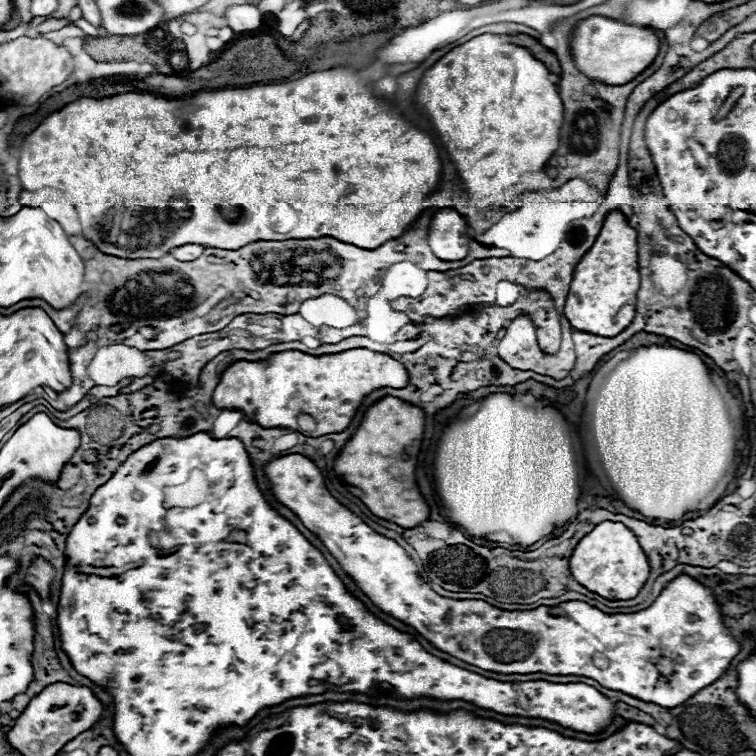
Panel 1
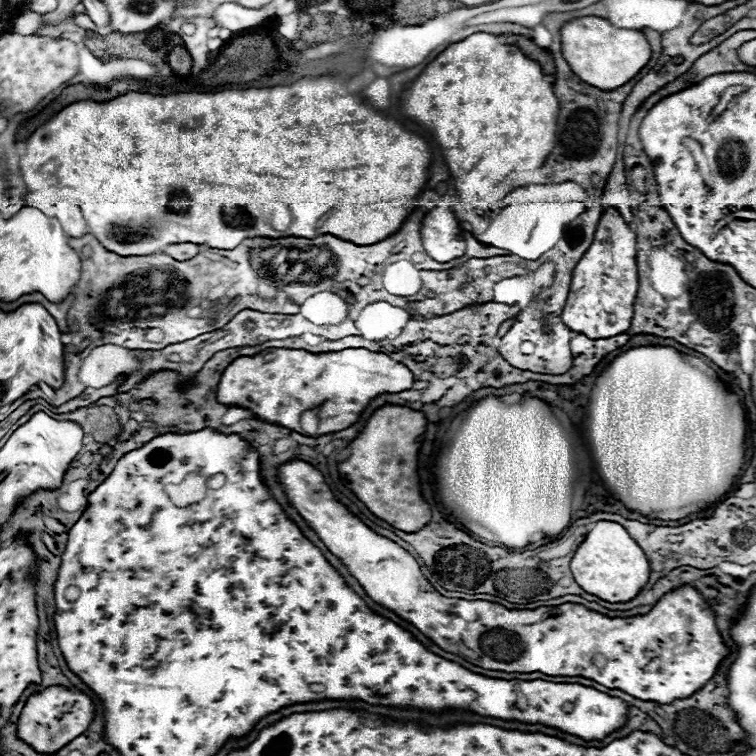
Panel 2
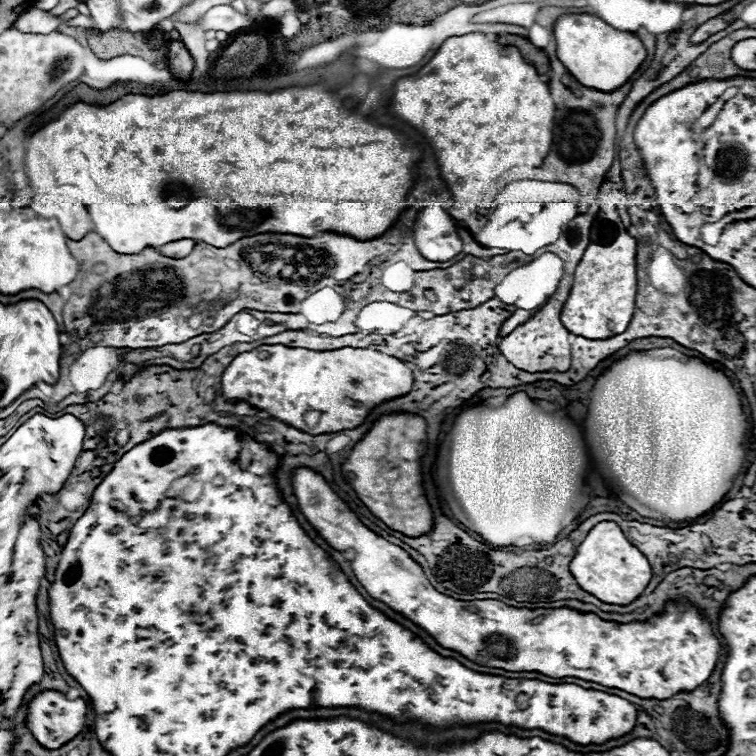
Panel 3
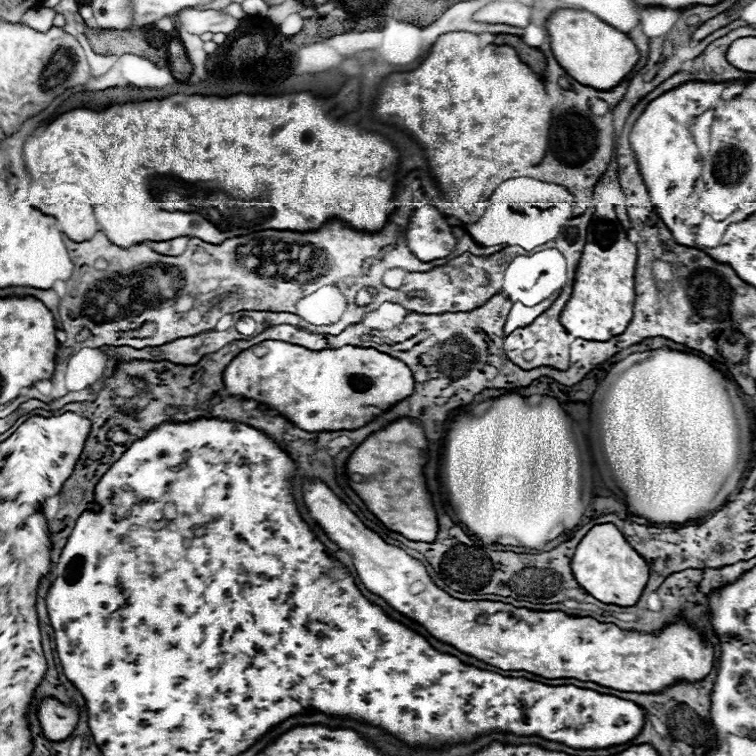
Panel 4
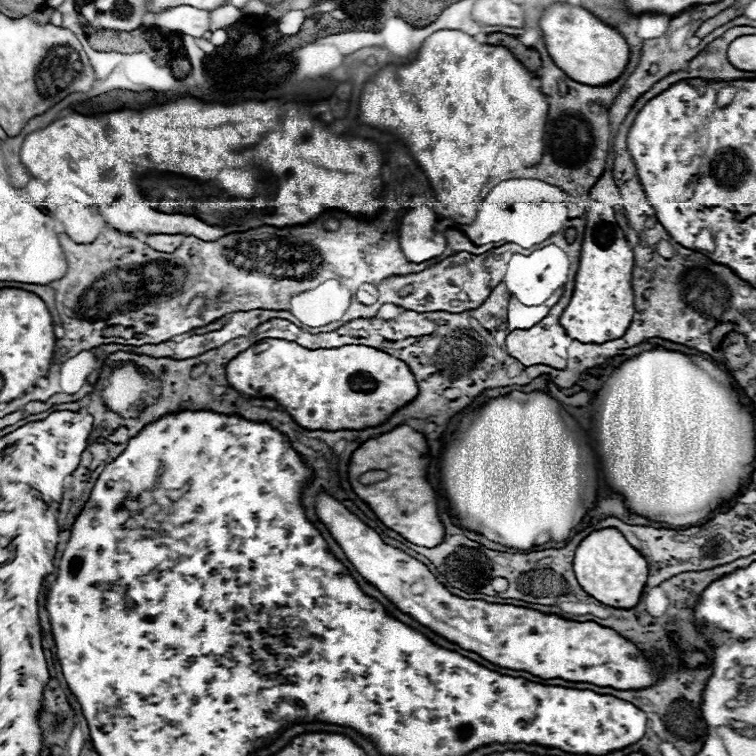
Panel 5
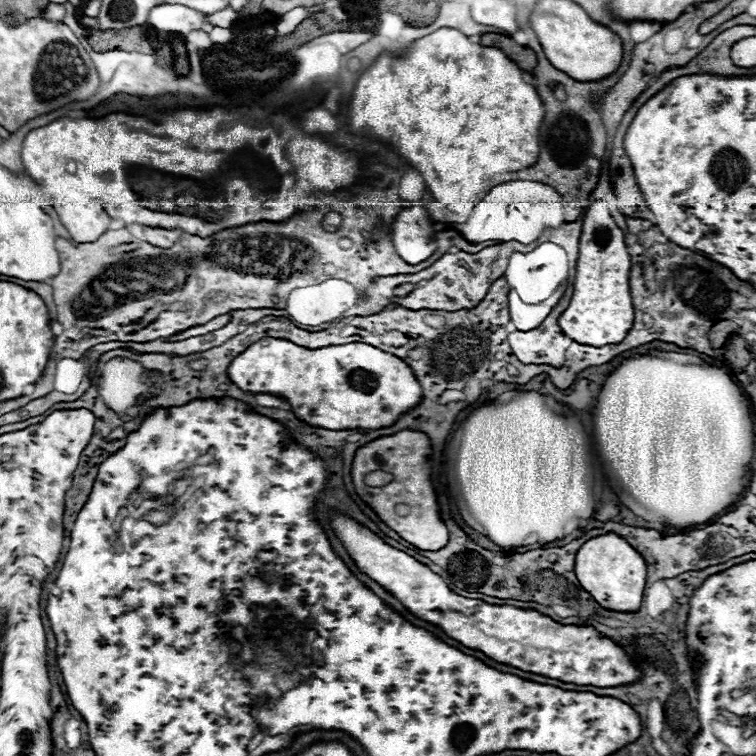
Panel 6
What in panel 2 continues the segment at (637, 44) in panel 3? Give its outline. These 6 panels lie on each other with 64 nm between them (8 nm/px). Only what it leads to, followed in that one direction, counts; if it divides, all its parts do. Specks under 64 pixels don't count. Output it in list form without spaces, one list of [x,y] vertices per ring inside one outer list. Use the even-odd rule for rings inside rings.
[[[584,16],[574,18],[562,28],[562,54],[570,68],[596,88],[618,88],[632,80],[652,58],[652,48],[640,30],[616,28],[606,18]]]

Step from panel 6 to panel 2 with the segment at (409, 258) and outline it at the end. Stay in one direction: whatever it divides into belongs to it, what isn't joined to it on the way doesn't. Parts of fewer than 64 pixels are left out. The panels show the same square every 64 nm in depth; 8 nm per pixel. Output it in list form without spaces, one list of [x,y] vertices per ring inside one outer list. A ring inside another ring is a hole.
[[[438,206],[424,218],[422,244],[428,256],[438,262],[448,262],[464,256],[466,242],[462,238],[460,222],[452,210]]]

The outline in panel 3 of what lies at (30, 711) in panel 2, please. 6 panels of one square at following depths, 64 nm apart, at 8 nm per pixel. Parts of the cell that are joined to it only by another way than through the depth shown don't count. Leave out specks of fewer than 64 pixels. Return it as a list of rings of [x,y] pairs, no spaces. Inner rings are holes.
[[[44,690],[42,694],[34,696],[28,704],[28,714],[26,714],[26,728],[28,732],[36,738],[36,742],[46,748],[46,750],[56,750],[62,744],[70,742],[74,736],[78,736],[84,730],[86,724],[86,702],[82,698],[70,700],[58,690]]]

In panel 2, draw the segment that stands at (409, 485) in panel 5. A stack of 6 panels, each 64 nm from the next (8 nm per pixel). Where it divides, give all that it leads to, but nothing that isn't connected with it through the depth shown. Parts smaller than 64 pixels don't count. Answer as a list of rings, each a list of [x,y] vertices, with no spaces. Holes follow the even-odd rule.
[[[384,404],[368,418],[364,430],[348,444],[350,456],[338,464],[346,486],[366,504],[366,508],[404,532],[416,532],[430,522],[430,506],[420,494],[418,450],[426,430],[426,416],[418,410]]]

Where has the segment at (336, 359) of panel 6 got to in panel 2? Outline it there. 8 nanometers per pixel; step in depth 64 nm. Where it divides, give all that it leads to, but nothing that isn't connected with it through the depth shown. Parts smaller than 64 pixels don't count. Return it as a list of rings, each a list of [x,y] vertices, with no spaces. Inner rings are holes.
[[[270,348],[258,356],[242,356],[236,358],[222,374],[216,400],[226,406],[242,406],[250,412],[254,412],[256,418],[278,424],[296,432],[302,432],[300,428],[300,414],[306,410],[314,410],[318,414],[318,436],[340,432],[348,426],[352,426],[362,410],[366,408],[368,400],[382,392],[402,392],[412,386],[412,372],[402,364],[392,360],[384,352],[372,352],[366,348],[346,348],[340,352],[322,352],[322,354],[310,354],[306,350],[288,350],[288,348]]]

